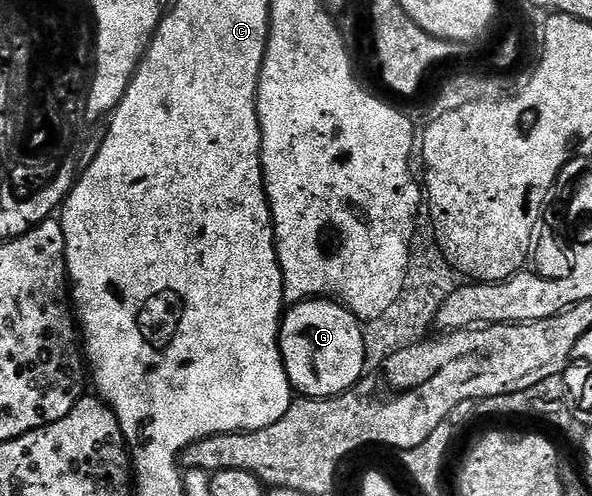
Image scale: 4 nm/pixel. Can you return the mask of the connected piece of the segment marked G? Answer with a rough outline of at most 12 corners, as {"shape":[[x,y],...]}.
{"shape":[[331,298],[284,313],[292,389],[341,396],[364,377],[362,323]]}

